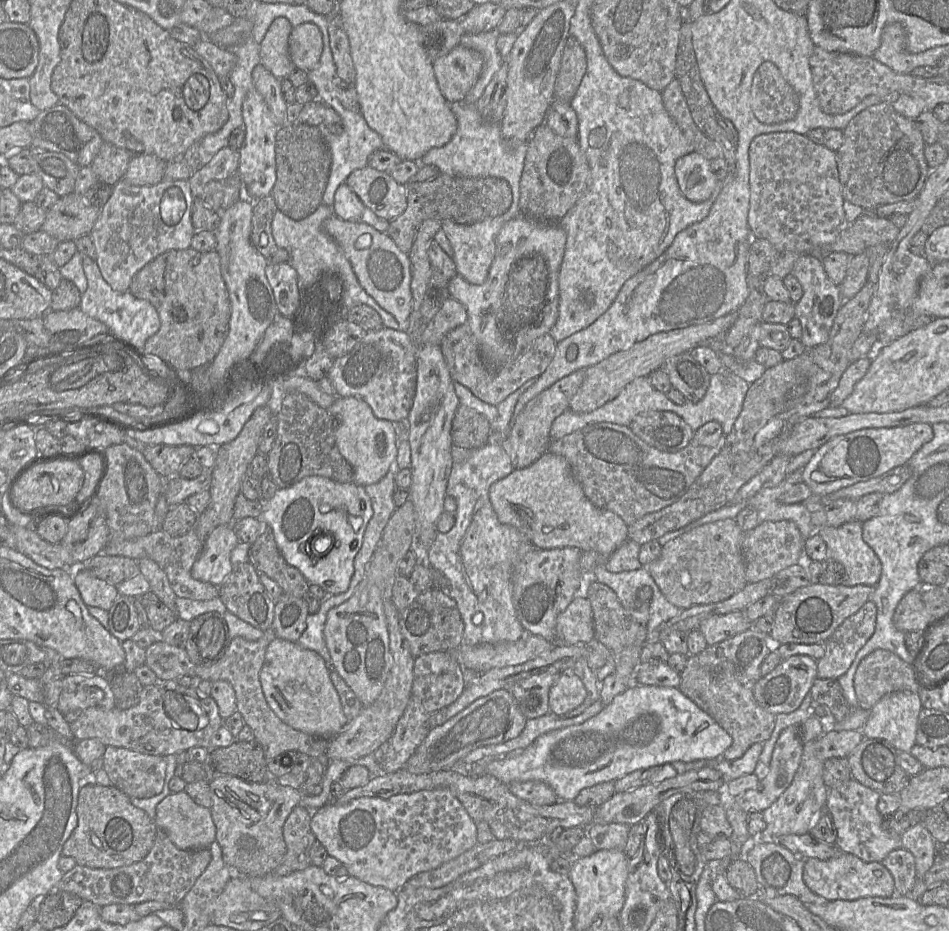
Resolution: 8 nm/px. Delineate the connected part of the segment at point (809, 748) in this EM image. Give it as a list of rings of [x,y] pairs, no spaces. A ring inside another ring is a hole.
[[[804,742],[803,754],[799,767],[791,784],[786,790],[764,811],[763,819],[766,823],[765,838],[777,839],[790,834],[805,834],[817,816],[825,808],[828,788],[823,781],[823,764],[815,756],[815,742]]]

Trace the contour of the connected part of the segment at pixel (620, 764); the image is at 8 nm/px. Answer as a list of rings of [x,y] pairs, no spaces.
[[[630,683],[624,692],[615,696],[596,716],[581,724],[545,733],[522,751],[494,758],[487,765],[485,774],[508,786],[513,782],[541,781],[554,790],[558,800],[573,801],[584,788],[603,782],[615,782],[639,769],[678,761],[717,761],[731,744],[731,736],[679,688]]]

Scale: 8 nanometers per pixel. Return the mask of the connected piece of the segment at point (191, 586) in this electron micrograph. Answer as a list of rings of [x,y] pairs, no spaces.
[[[157,529],[136,539],[109,540],[100,554],[125,556],[137,561],[142,558],[149,558],[164,570],[177,597],[206,601],[218,597],[219,588],[210,583],[196,580],[191,575],[192,567],[202,551],[204,541],[199,538],[195,529],[191,529],[186,534],[178,537],[173,537],[162,529]]]

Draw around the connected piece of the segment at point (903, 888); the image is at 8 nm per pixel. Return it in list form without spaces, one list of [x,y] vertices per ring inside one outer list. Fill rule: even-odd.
[[[899,847],[891,851],[880,863],[893,877],[895,894],[910,895],[916,883],[916,866],[912,853]]]

